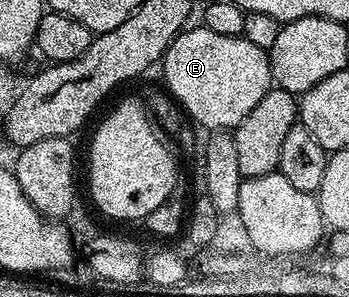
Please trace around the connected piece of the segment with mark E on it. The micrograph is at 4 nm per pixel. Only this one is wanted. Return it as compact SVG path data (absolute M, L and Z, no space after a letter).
M203 26L192 27L185 27L164 51L163 87L199 127L201 124L207 130L235 130L273 87L267 51L244 36L214 34L214 30Z

